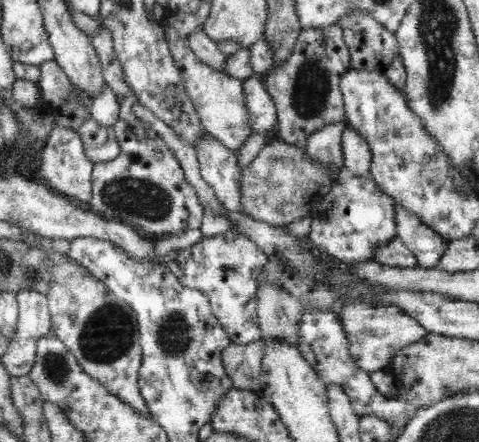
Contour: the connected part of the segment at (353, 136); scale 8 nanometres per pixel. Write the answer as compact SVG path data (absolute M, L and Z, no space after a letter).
M348 127L343 131L342 150L344 169L347 175L365 177L370 175L372 154L370 145L359 135L358 131Z

